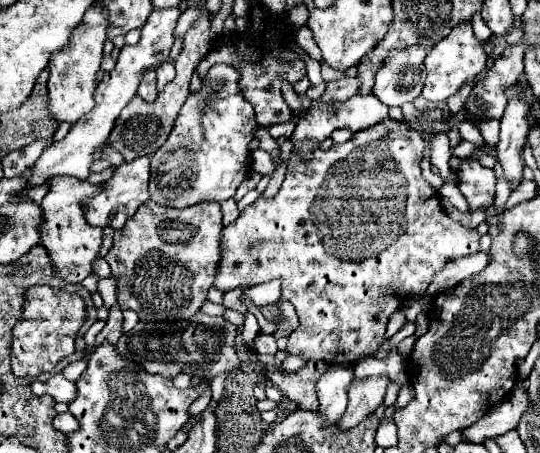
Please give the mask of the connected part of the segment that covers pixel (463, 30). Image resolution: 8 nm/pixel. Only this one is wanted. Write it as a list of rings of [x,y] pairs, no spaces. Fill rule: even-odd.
[[[463,22],[459,26],[453,28],[453,32],[443,38],[439,44],[435,44],[435,48],[427,54],[425,58],[425,68],[427,68],[427,80],[425,80],[425,88],[423,88],[423,98],[427,102],[445,102],[449,96],[453,96],[461,84],[467,78],[479,76],[481,70],[487,64],[487,56],[483,52],[483,42],[479,42],[471,30],[469,22]]]

